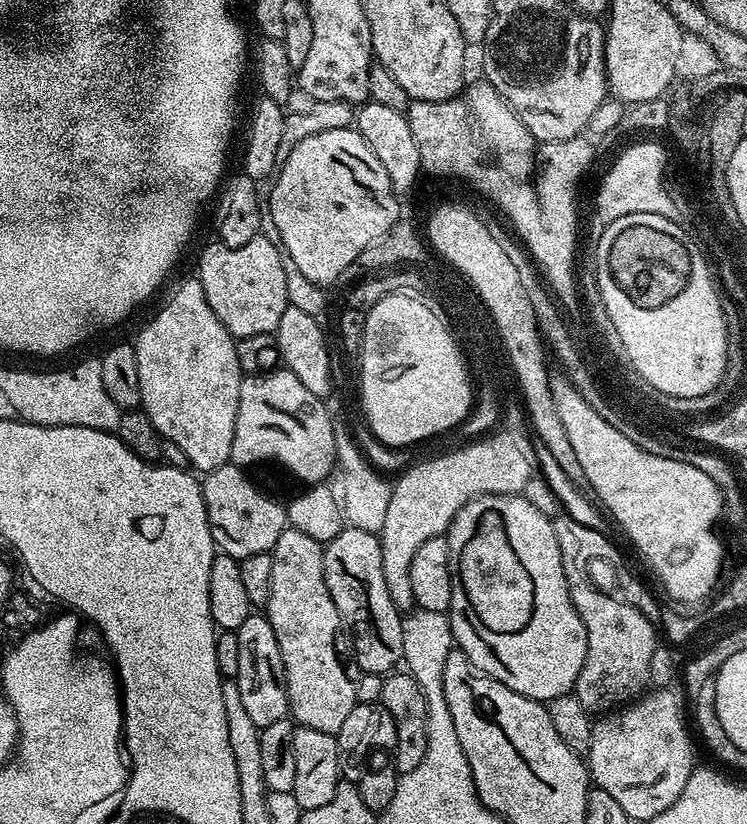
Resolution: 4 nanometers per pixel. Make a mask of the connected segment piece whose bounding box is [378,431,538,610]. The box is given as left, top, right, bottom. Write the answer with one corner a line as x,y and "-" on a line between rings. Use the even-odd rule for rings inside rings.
499,432
468,442
470,444
457,452
424,460
421,464
413,463
403,473
405,476
392,484
386,522
382,522
378,535
382,546
382,574
386,574
386,590
390,590
390,598
394,598
396,608
408,610
413,607
410,562
422,542
445,535
458,510
476,496
515,496
523,493
526,482
530,482
537,471
533,441
527,440
520,432

